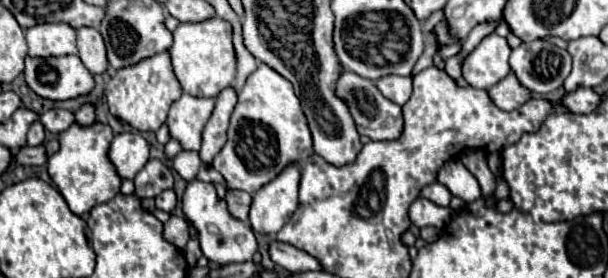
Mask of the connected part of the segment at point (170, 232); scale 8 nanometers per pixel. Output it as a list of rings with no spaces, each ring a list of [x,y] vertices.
[[[171,215],[171,219],[165,223],[165,239],[169,239],[169,243],[173,243],[175,247],[183,249],[189,241],[189,223],[183,217],[175,217]]]

